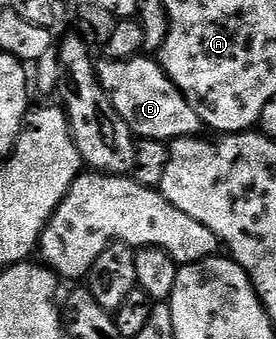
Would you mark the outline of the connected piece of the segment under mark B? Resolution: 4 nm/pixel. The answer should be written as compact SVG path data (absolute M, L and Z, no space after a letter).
M140 53L129 59L104 58L102 62L97 67L99 83L112 102L113 109L135 137L167 143L173 139L199 135L204 130L203 122L197 117L193 105L189 105L181 89L173 85L158 58Z

